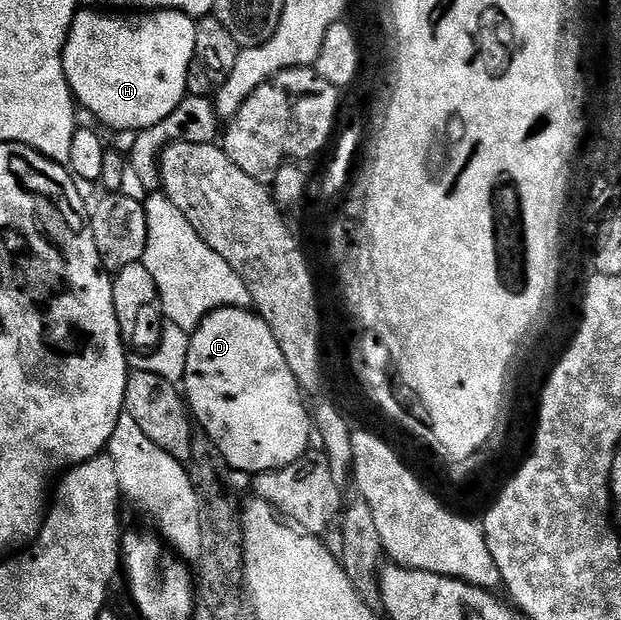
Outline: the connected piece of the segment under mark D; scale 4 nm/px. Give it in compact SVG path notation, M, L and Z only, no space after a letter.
M250 308L246 309L218 309L203 319L195 330L190 334L191 342L189 343L189 359L185 359L185 375L181 382L185 390L185 400L190 408L191 416L197 422L198 428L207 433L217 443L221 455L225 455L228 466L232 470L240 469L243 473L258 475L268 473L274 469L283 469L287 465L297 463L312 448L311 437L313 441L313 417L309 412L309 405L303 402L305 397L304 390L300 389L293 371L289 371L289 363L285 363L285 355L281 355L281 347L277 339L273 339L273 331L259 317L258 313Z

